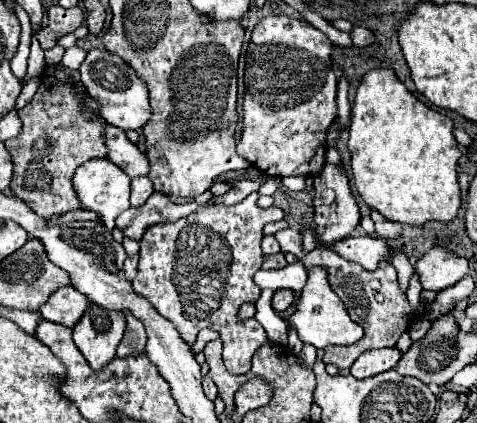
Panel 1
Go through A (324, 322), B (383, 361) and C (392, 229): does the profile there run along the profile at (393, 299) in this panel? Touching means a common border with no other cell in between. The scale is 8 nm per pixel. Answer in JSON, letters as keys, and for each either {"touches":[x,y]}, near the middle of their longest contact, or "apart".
{"A":{"touches":[344,307]},"B":{"touches":[370,350]},"C":"apart"}

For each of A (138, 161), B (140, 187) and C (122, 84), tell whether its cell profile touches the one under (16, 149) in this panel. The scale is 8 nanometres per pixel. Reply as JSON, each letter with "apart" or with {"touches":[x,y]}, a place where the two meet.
{"A":{"touches":[105,141]},"B":"apart","C":{"touches":[96,101]}}

